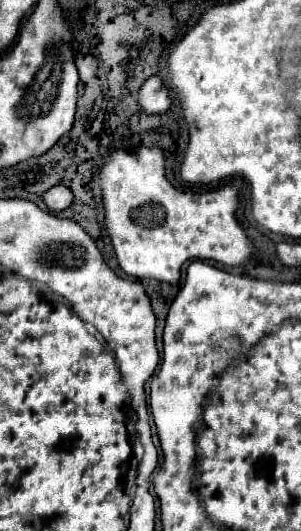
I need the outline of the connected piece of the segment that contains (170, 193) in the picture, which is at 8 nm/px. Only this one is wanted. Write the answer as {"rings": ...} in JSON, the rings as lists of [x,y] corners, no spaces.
{"rings":[[[141,146],[135,150],[113,150],[109,160],[99,168],[99,182],[105,208],[105,228],[113,242],[121,270],[133,278],[153,278],[167,284],[177,284],[181,266],[187,260],[215,260],[225,266],[245,266],[255,254],[245,230],[241,228],[235,212],[239,208],[241,182],[227,184],[219,190],[203,194],[187,194],[171,186],[165,176],[165,152],[159,146]]]}

